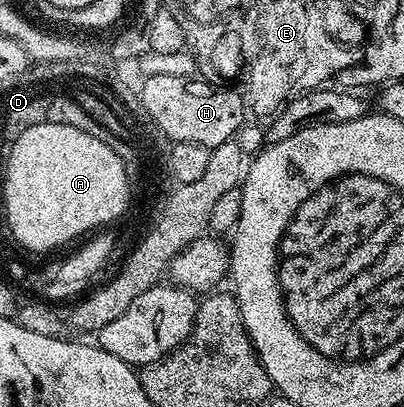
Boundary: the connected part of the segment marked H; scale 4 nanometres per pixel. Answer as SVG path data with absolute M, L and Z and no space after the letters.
M154 74L142 85L141 102L161 137L172 142L194 142L210 150L233 139L246 117L244 100L239 92L225 86L216 87L201 78Z

